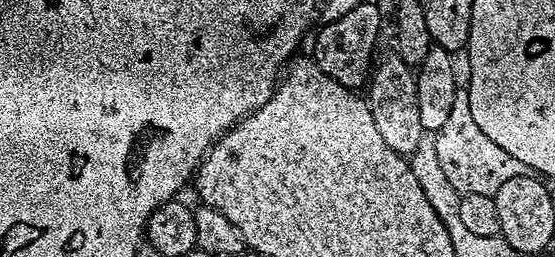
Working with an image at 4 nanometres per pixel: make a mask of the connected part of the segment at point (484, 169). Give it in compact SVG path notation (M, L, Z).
M465 90L457 92L445 126L441 126L439 131L434 133L433 139L441 170L445 170L445 178L449 178L449 182L461 194L468 192L495 197L497 190L501 190L501 186L505 186L509 178L528 175L529 169L525 162L517 162L513 154L501 150L497 142L485 138L483 131L477 130L473 110L469 110L469 94Z

